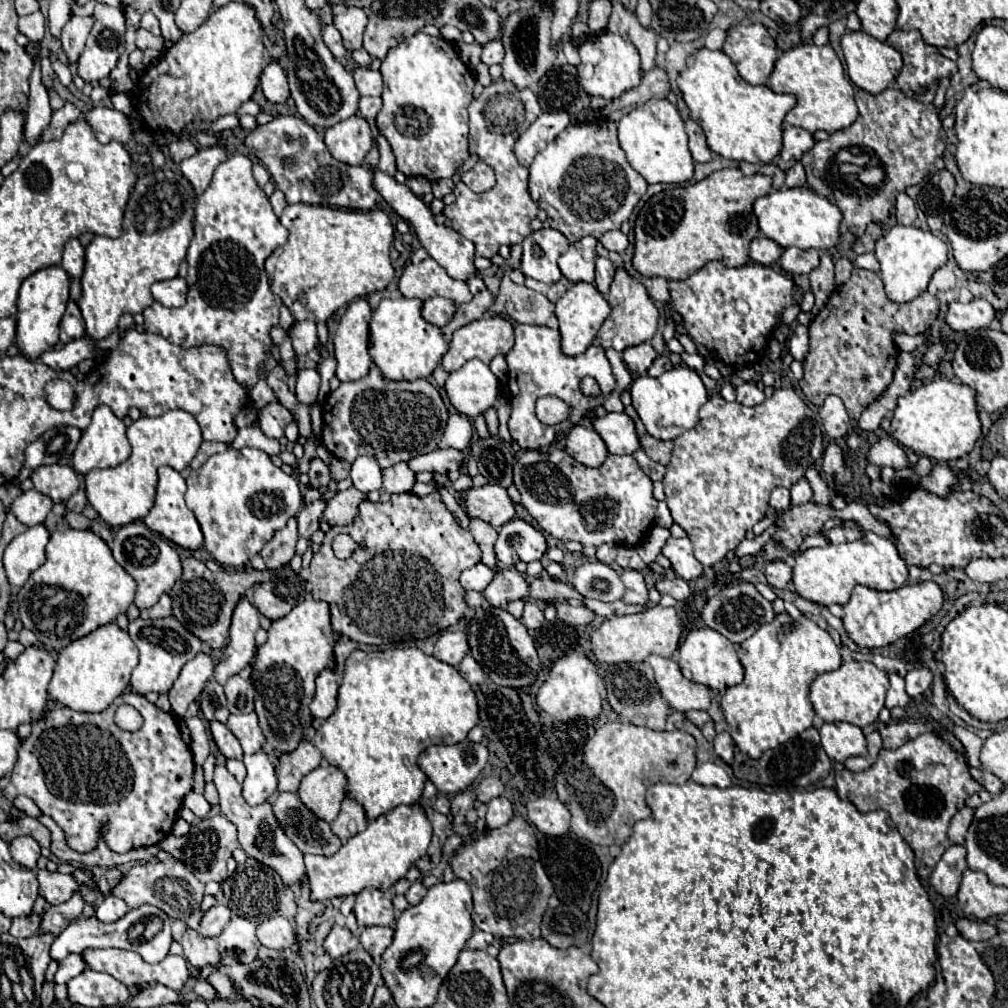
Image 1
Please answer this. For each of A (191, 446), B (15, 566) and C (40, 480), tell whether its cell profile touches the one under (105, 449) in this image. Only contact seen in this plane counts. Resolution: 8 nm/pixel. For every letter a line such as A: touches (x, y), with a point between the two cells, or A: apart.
A: touches (120, 462)
B: apart
C: touches (74, 470)

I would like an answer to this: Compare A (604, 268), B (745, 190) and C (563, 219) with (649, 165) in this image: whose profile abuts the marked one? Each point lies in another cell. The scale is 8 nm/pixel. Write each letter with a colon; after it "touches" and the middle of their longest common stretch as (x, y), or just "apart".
A: apart
B: touches (675, 184)
C: touches (626, 156)

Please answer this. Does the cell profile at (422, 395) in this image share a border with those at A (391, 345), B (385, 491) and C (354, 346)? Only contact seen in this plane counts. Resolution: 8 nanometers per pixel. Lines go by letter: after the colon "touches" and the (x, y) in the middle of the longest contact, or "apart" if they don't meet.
A: touches (398, 380)
B: touches (394, 464)
C: touches (360, 378)

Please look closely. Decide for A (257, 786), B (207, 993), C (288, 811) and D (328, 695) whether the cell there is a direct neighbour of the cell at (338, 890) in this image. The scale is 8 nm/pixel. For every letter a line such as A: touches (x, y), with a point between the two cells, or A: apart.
A: apart
B: apart
C: touches (322, 854)
D: apart

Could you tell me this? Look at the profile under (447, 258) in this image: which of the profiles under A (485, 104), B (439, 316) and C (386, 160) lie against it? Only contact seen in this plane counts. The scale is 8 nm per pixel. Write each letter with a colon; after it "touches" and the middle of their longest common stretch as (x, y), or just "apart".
A: touches (463, 236)
B: apart
C: touches (385, 172)

